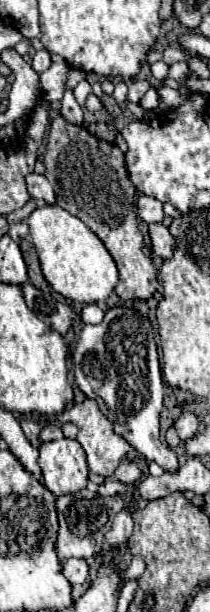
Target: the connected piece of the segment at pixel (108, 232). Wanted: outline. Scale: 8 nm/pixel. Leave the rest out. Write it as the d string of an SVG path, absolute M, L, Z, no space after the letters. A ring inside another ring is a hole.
M54 117L44 151L46 179L56 191L56 203L72 215L80 217L108 247L120 273L116 287L122 299L148 299L156 293L158 279L152 259L142 253L142 233L136 219L136 189L128 179L124 153L118 145L102 141L84 127L68 123L64 117Z

